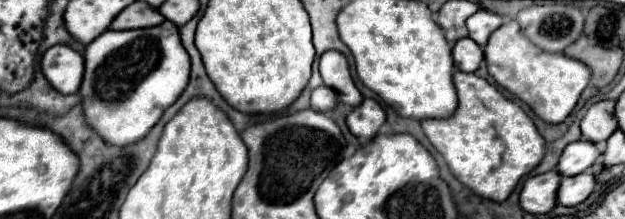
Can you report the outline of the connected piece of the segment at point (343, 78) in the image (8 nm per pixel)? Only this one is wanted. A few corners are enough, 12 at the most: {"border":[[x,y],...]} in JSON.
{"border":[[342,53],[320,57],[324,85],[344,105],[358,107],[362,95]]}

